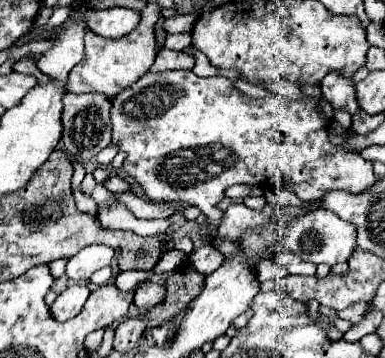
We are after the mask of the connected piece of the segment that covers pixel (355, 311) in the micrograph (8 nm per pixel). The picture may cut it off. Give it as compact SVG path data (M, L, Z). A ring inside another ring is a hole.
M362 301L338 311L338 317L340 319L346 319L346 321L352 321L352 323L358 323L362 317L364 317L364 311L366 311L366 305Z

